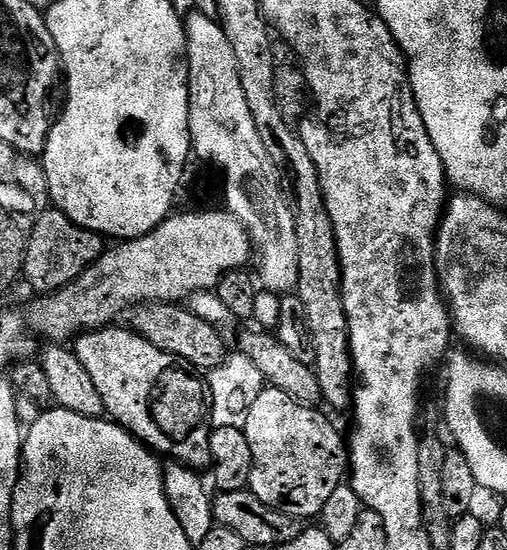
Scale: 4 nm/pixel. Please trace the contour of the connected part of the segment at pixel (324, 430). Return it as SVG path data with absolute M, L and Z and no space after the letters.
M266 387L262 391L262 395L258 395L258 400L255 401L254 407L250 407L250 415L246 418L244 424L244 434L250 443L250 455L252 456L252 470L250 471L250 479L248 480L248 489L258 499L262 499L262 503L266 503L270 507L274 507L278 511L282 511L291 517L299 517L301 519L319 518L322 507L326 507L326 499L330 499L330 495L334 495L336 488L342 484L346 477L346 470L348 469L348 446L346 444L346 437L336 430L336 425L324 413L319 413L319 408L311 405L303 405L294 399L290 399L290 395L286 395L286 391L281 389L273 389Z

